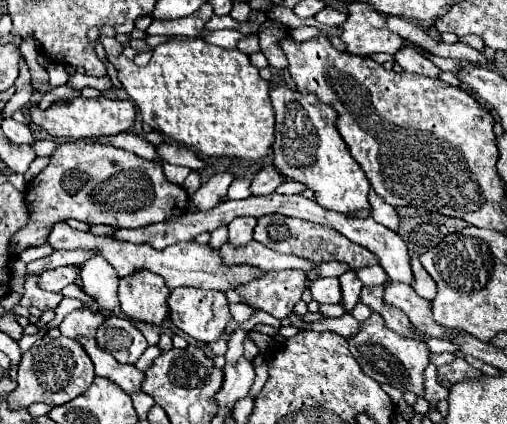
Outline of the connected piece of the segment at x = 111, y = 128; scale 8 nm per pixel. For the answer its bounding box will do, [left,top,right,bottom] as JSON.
[28,97,136,141]

